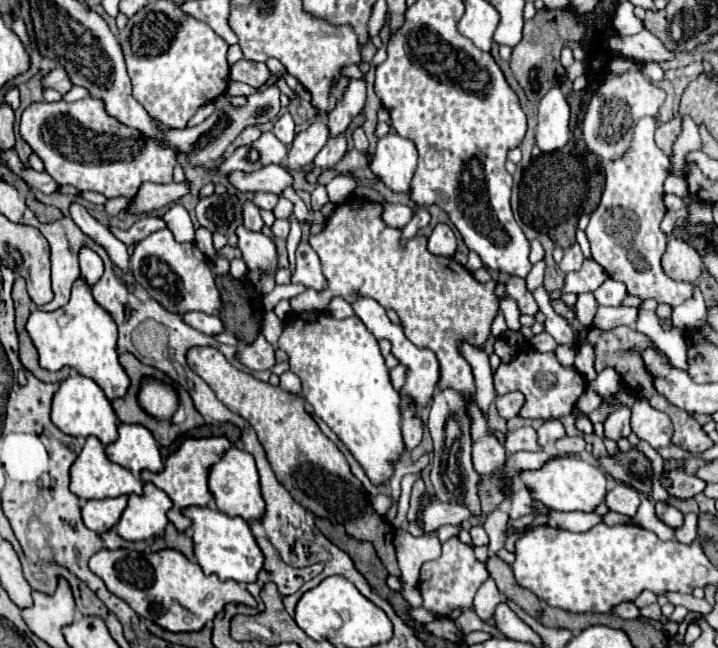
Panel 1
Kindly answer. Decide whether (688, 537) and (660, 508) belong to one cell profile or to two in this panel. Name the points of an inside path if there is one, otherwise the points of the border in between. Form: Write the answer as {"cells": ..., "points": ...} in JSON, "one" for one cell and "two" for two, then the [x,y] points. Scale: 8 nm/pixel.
{"cells":"two","points":[[675,531],[683,527],[685,515]]}

